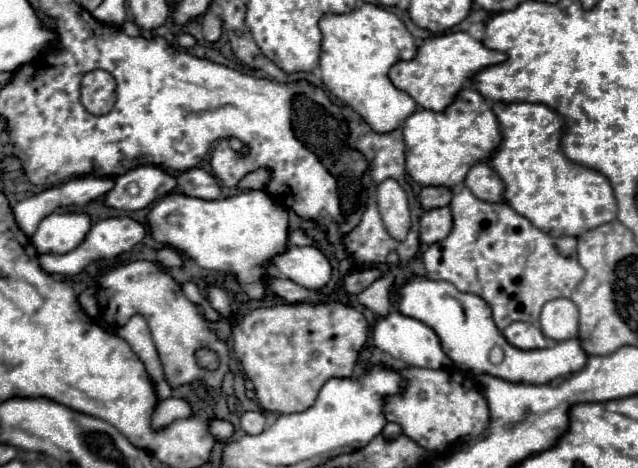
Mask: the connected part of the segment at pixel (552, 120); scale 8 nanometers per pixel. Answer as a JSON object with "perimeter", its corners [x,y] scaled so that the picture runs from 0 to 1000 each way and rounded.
{"perimeter":[[[781,218],[771,226],[787,282],[787,303],[777,312],[771,333],[765,338],[765,355],[787,380],[790,389],[790,427],[799,436],[815,462],[824,462],[840,487],[865,504],[906,504],[925,487],[959,474],[966,466],[966,423],[953,380],[928,359],[918,359],[906,346],[893,346],[878,321],[878,265],[884,265],[881,248],[875,248],[865,231],[853,222],[790,222]]]}

